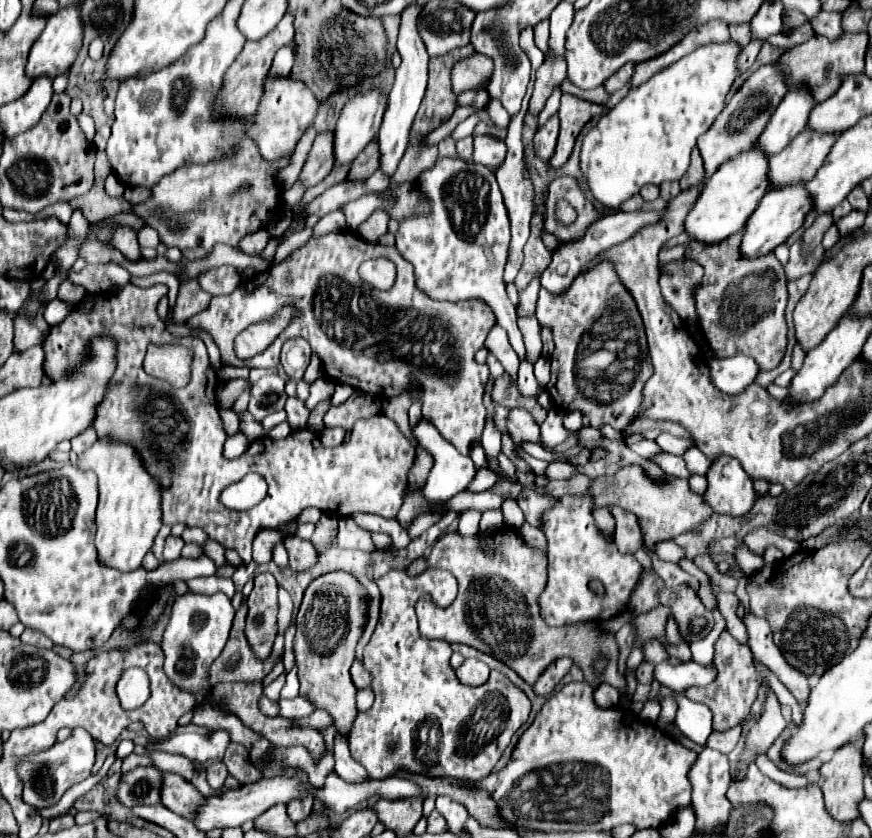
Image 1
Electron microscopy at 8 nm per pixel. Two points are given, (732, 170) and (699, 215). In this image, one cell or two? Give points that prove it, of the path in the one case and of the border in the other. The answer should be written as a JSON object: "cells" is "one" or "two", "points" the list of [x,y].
{"cells":"one","points":[[722,193]]}

